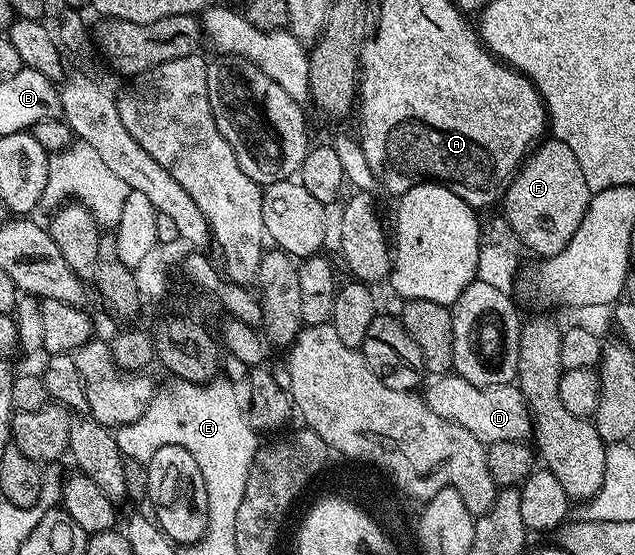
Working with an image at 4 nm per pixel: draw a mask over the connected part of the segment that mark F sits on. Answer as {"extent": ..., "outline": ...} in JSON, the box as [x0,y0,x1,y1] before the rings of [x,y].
{"extent":[504,137,591,257],"outline":[[[550,137],[539,142],[514,172],[504,192],[504,216],[527,252],[535,251],[538,257],[552,256],[571,241],[584,219],[591,196],[572,149]]]}

